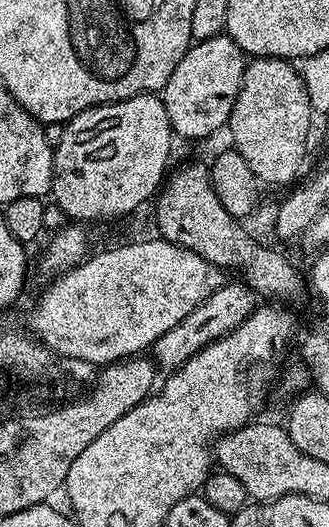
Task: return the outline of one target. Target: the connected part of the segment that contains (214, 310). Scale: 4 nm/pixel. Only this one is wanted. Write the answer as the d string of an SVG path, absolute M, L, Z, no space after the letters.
M228 281L220 289L213 291L180 325L168 329L164 337L160 337L152 348L152 358L159 368L177 369L183 367L200 349L204 349L209 343L214 343L220 337L230 335L245 321L254 311L256 296L245 282Z

